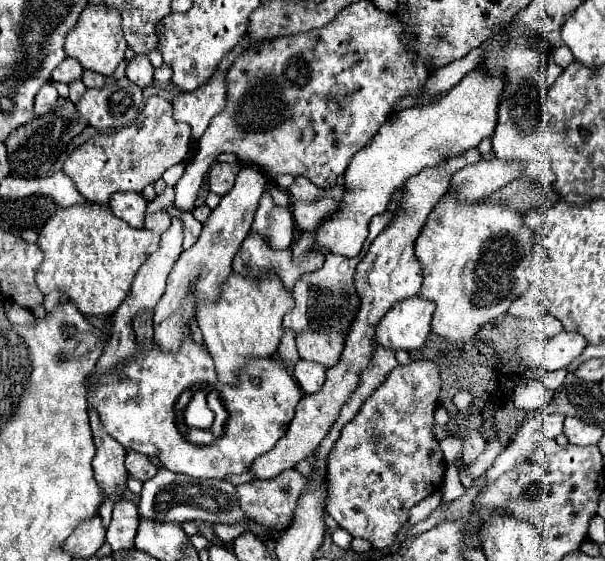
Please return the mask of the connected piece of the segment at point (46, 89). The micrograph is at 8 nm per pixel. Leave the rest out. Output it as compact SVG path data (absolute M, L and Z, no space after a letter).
M47 82L47 84L39 90L39 94L37 94L37 98L35 98L35 114L37 114L37 116L43 116L43 114L51 112L53 106L57 104L57 98L59 98L57 88L53 86L53 82Z

